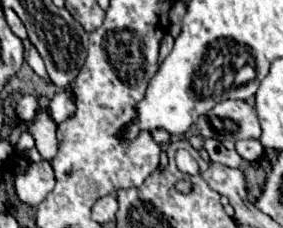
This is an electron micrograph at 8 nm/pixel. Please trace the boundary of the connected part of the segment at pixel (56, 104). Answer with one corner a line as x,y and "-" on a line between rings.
58,91
52,99
50,99
50,109
52,109
52,119
56,123
62,123
64,119
74,115
74,95
72,91

